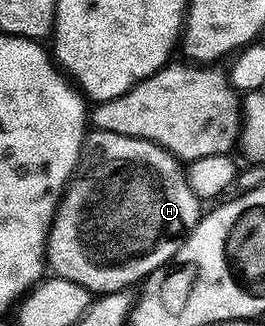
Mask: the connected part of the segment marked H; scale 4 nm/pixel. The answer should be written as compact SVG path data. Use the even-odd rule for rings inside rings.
M93 129L84 141L83 157L80 160L80 165L77 167L71 182L68 183L63 194L63 201L57 208L56 218L53 220L52 230L49 232L47 265L55 277L69 281L71 284L81 285L93 296L123 294L131 291L133 289L131 286L137 285L136 287L139 287L154 271L165 269L169 264L175 263L178 252L184 247L184 242L192 233L192 229L200 223L201 217L202 203L200 197L190 188L185 167L175 154L163 150L158 144L147 142L141 138L118 136L114 132L102 132Z

